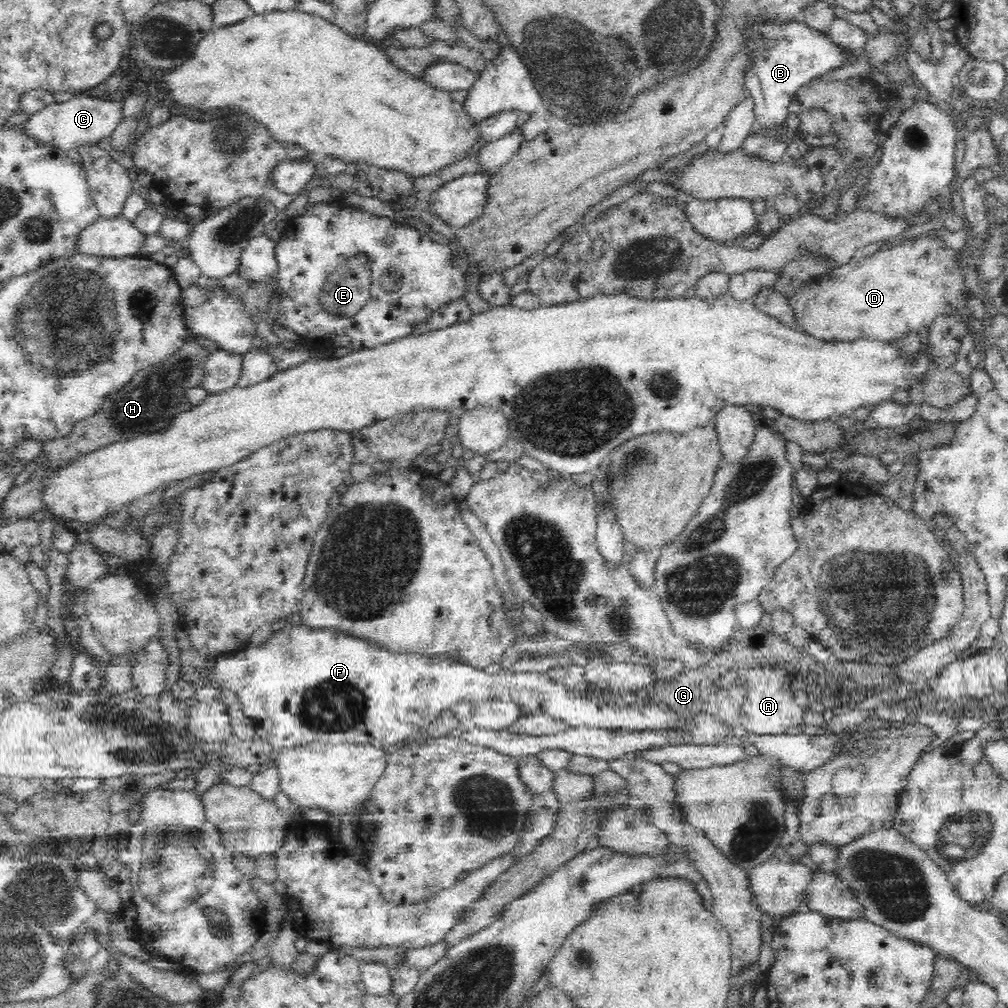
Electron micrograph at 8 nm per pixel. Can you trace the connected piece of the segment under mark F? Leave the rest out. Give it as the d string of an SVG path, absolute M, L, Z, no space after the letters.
M291 622L284 624L280 630L274 631L273 635L260 647L249 645L249 648L246 650L235 650L233 653L227 656L219 657L216 660L216 664L208 669L199 669L197 667L194 668L189 666L182 667L179 676L189 680L190 682L193 682L196 688L202 688L208 685L213 688L219 688L220 690L226 688L235 692L239 702L243 705L244 714L246 714L248 718L252 718L252 722L254 722L254 728L256 728L256 736L260 736L260 738L268 740L268 743L274 747L275 751L282 750L285 747L305 746L306 743L313 741L327 741L332 743L342 742L366 746L372 745L378 749L386 748L386 746L400 747L406 743L408 736L412 736L412 734L414 734L414 732L418 732L420 728L424 728L424 726L432 724L432 722L438 718L438 714L440 714L442 710L448 710L450 706L458 704L458 700L460 700L460 702L462 702L462 700L472 700L472 702L478 702L478 696L482 698L482 702L486 702L486 700L494 700L494 698L500 698L500 700L502 700L504 696L510 696L510 698L516 698L516 700L518 700L518 698L520 698L520 700L526 700L526 712L536 712L536 710L540 710L540 714L552 714L554 719L560 719L568 727L584 726L599 727L618 731L650 731L664 727L674 728L677 726L677 724L680 724L678 716L673 716L668 712L664 712L661 708L658 708L652 704L636 702L631 705L624 704L624 706L620 708L615 706L602 706L597 700L593 701L586 700L585 698L580 698L580 696L578 696L576 693L571 693L570 690L566 689L566 685L564 685L563 682L552 680L547 675L547 673L502 671L502 674L489 674L488 672L485 672L484 669L470 666L468 663L460 663L449 653L442 653L438 655L397 653L396 651L381 647L378 642L374 642L371 639L348 635L342 630L334 628L314 629L304 624L292 624Z

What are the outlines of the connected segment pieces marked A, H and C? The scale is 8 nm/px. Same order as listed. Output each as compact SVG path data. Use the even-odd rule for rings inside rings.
M756 667L746 670L744 686L747 687L745 702L741 706L741 714L737 720L739 728L744 733L768 735L784 734L790 727L801 727L805 724L805 714L802 706L794 701L790 685L794 675L792 670L780 667ZM754 730L768 730L768 732L753 732Z
M190 334L187 344L182 345L177 353L168 356L165 361L149 366L146 370L140 370L129 384L108 394L100 410L96 410L96 414L80 418L68 434L46 441L43 452L49 459L49 466L68 462L69 459L98 450L108 443L152 434L153 431L168 426L169 419L177 412L176 408L186 402L186 391L199 386L204 375L204 360L210 352L204 349L195 337Z
M84 92L76 93L67 102L48 105L40 112L30 116L26 123L31 137L39 142L51 143L62 150L69 148L94 145L102 138L110 136L114 129L122 122L122 102L118 100L96 100L90 96L84 96Z

